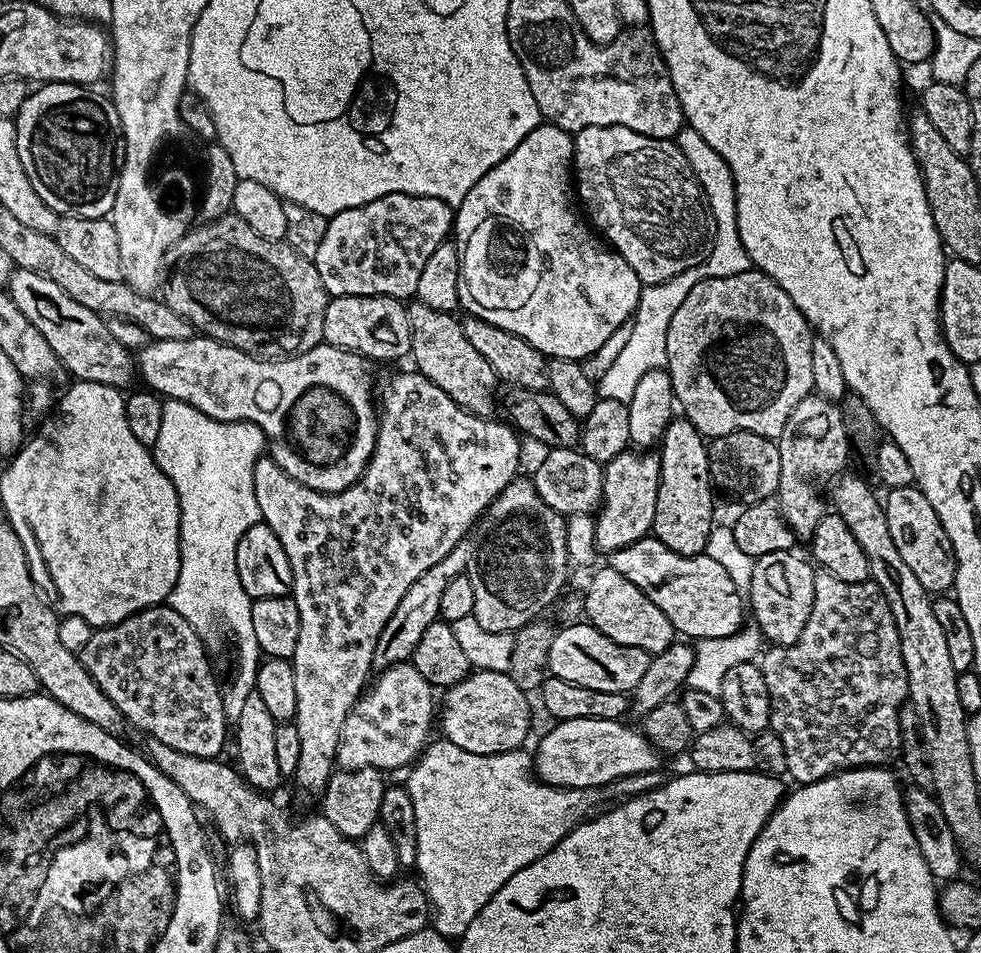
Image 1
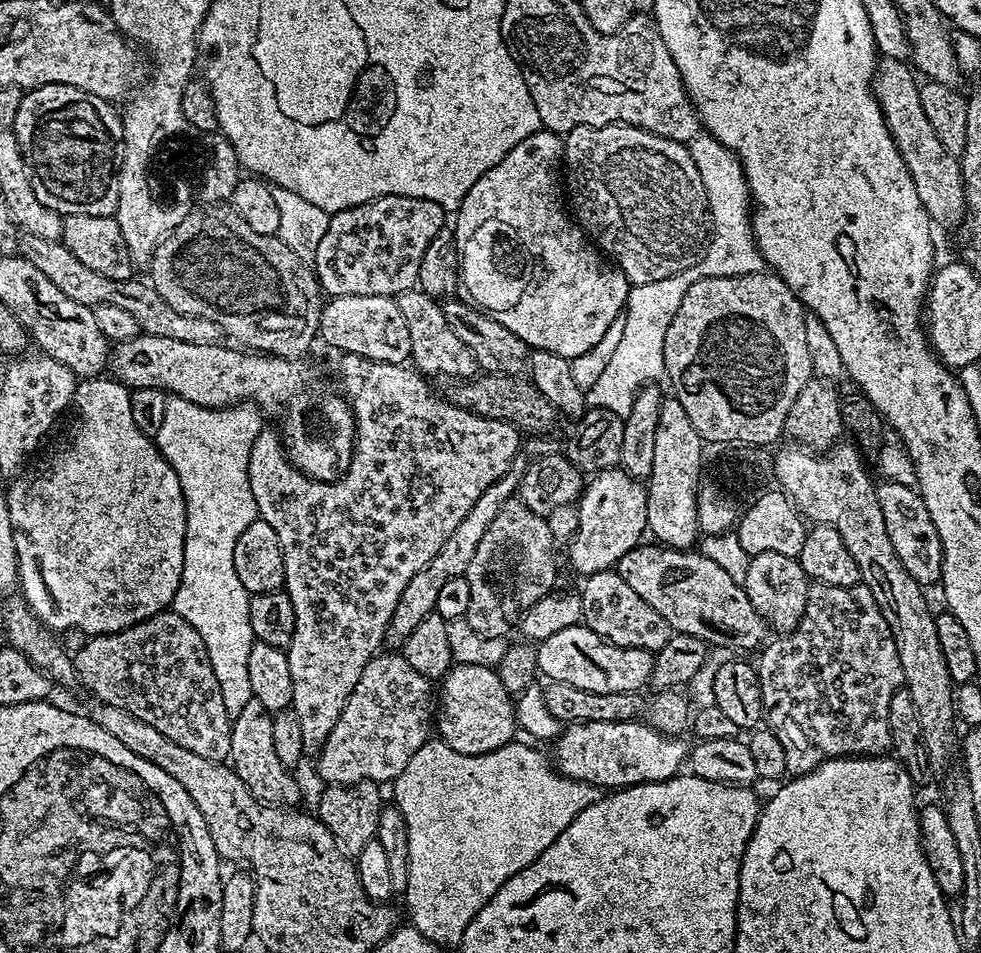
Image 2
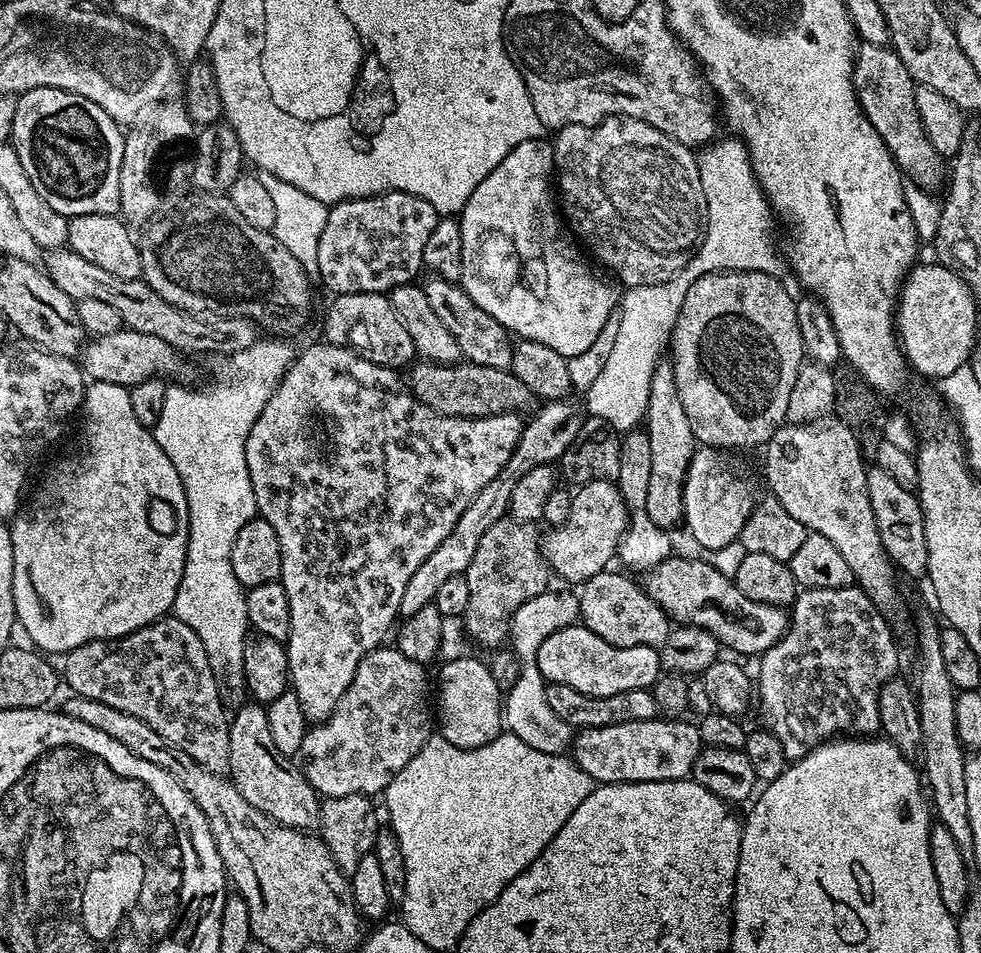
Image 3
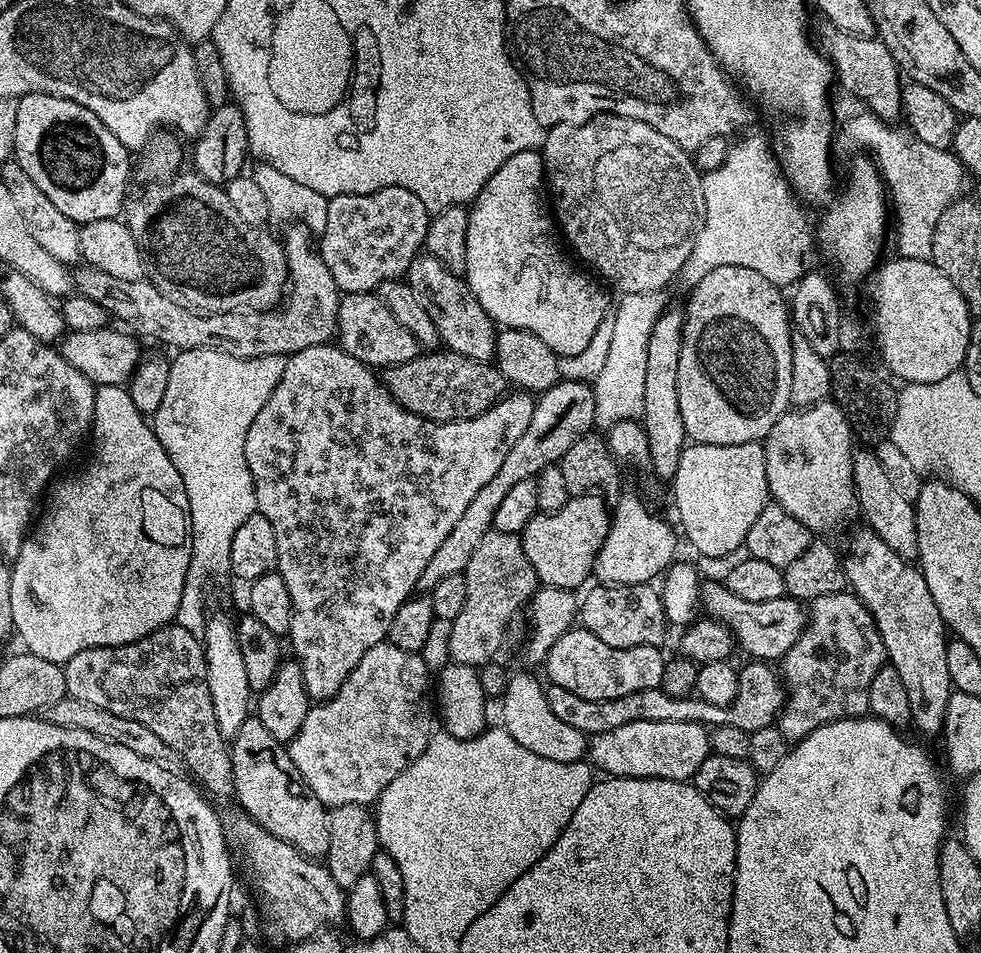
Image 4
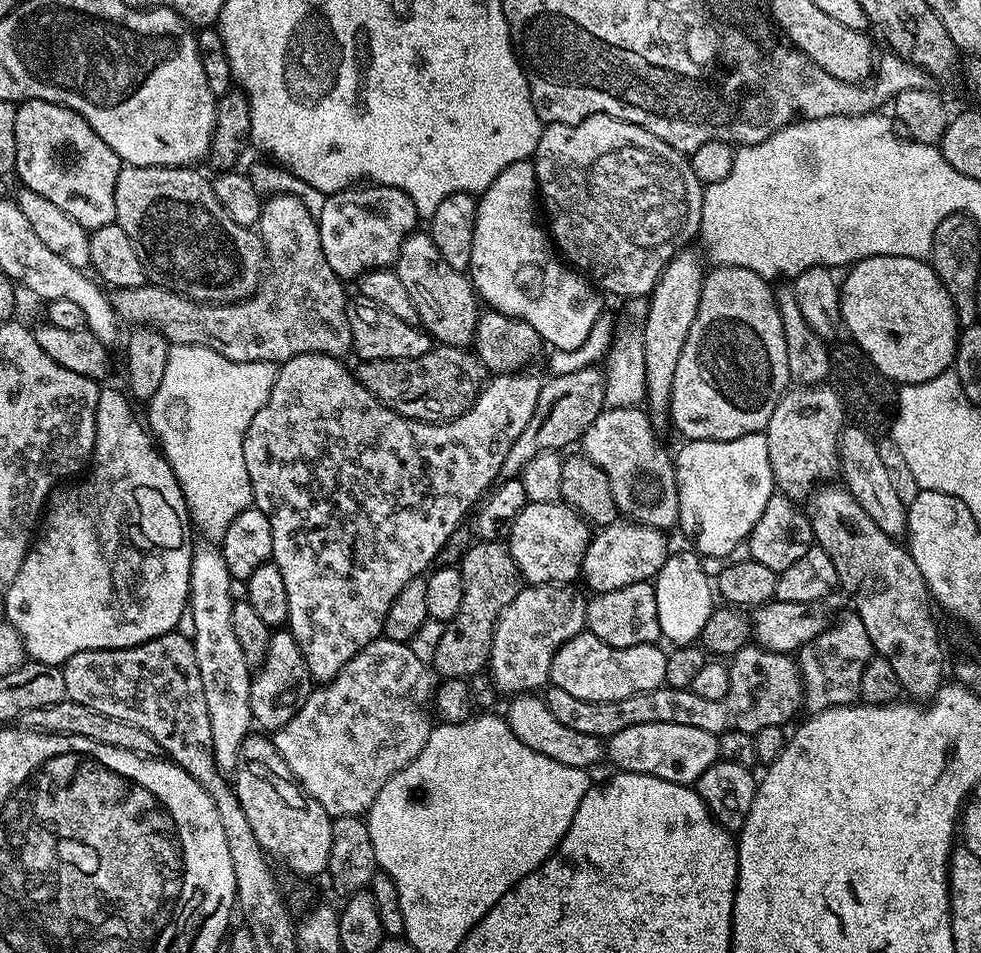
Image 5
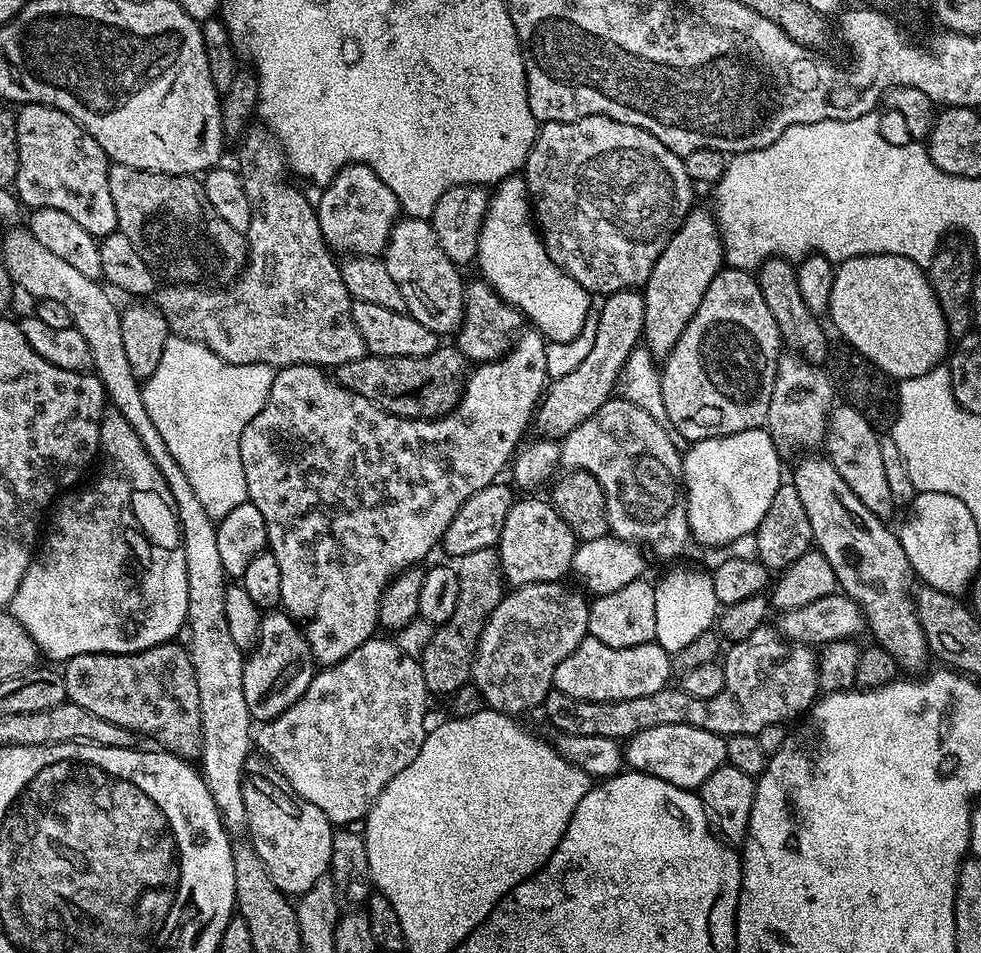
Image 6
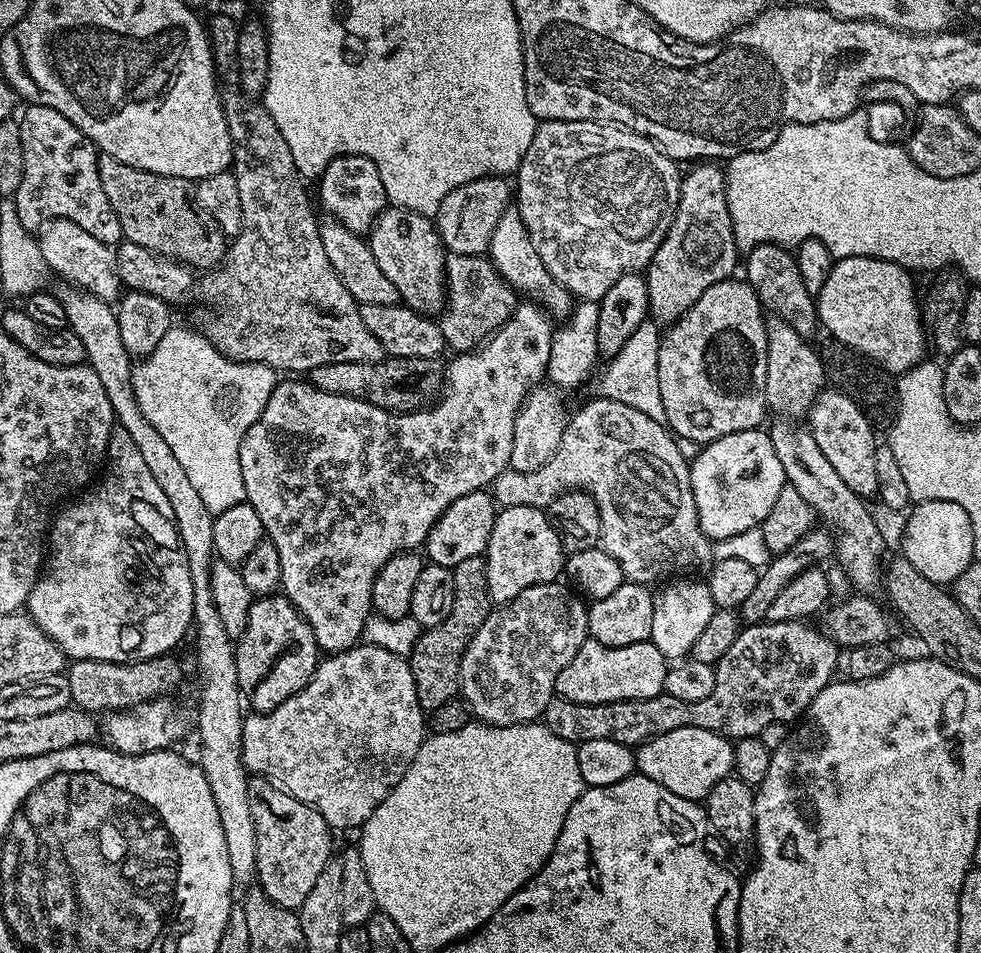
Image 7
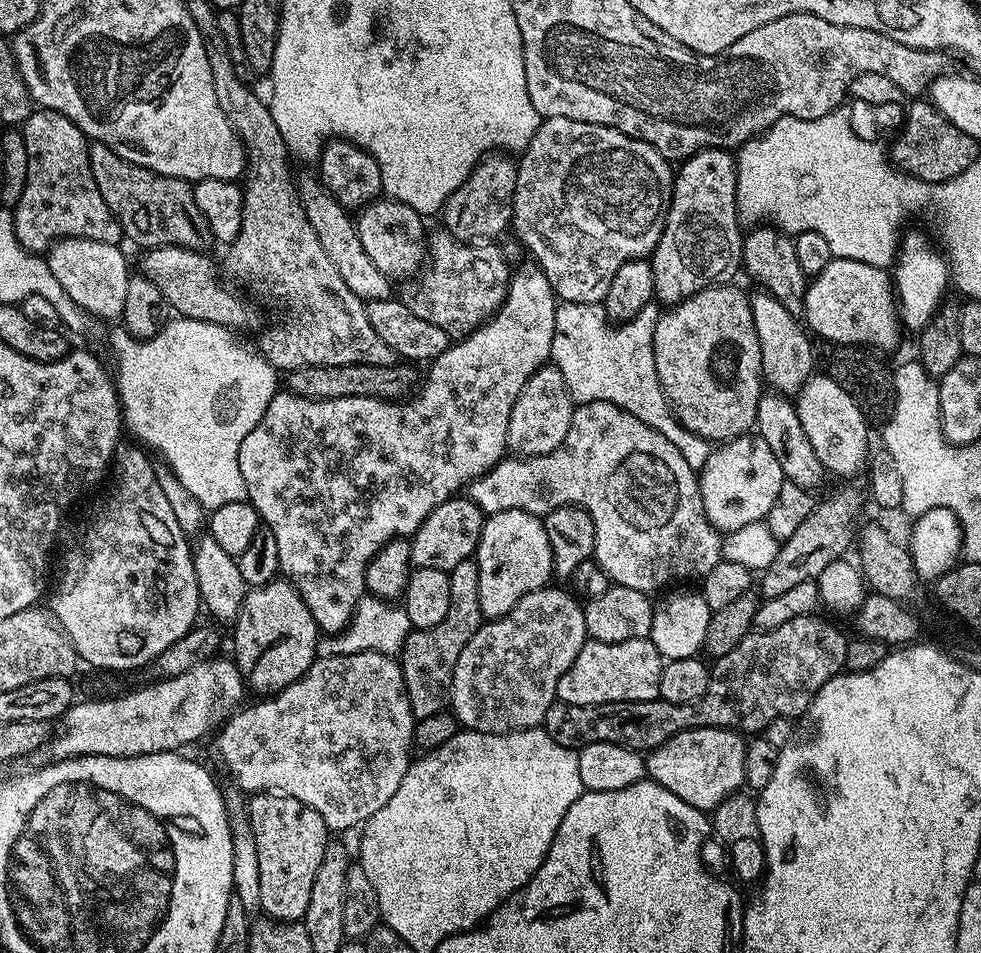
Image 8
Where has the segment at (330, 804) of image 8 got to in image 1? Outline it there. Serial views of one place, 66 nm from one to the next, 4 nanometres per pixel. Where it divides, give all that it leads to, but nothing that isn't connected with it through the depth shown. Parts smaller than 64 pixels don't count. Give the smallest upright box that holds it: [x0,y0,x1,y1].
[336,662,438,770]

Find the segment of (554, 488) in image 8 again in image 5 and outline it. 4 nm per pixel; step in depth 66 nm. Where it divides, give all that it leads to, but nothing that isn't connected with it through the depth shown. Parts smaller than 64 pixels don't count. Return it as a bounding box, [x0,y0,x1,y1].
[582,407,680,529]

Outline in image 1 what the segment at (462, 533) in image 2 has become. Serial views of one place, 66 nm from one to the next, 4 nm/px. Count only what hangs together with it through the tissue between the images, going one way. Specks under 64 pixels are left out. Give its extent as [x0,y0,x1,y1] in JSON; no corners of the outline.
[372,542,471,670]

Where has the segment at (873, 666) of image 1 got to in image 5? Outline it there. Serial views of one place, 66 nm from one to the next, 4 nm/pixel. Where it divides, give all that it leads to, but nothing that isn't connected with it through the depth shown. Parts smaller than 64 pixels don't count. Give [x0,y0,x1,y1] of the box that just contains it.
[798,610,873,713]

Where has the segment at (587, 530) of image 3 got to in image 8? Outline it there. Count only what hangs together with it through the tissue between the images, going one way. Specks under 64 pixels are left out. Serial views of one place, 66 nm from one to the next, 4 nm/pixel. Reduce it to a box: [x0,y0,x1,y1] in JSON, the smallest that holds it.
[474,510,553,621]

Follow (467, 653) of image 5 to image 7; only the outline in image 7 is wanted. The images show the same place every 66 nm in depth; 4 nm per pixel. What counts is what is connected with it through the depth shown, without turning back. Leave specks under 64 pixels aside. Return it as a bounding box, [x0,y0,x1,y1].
[410,555,494,710]

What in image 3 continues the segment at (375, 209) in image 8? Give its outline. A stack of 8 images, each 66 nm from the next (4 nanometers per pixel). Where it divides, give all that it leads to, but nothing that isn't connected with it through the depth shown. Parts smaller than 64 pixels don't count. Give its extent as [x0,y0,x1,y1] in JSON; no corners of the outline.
[422,278,514,369]

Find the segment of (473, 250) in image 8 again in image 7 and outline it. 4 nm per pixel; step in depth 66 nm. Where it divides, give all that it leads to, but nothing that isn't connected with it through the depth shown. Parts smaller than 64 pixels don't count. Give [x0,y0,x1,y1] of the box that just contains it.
[438,255,517,353]

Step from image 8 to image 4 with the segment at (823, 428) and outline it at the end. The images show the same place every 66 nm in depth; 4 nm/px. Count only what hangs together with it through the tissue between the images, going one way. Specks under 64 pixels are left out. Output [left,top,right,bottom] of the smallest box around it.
[852,450,918,562]

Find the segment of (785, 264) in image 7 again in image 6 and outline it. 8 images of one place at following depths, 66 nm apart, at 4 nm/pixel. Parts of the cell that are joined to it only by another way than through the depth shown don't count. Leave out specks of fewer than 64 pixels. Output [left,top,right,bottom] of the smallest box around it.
[755,256,830,366]

